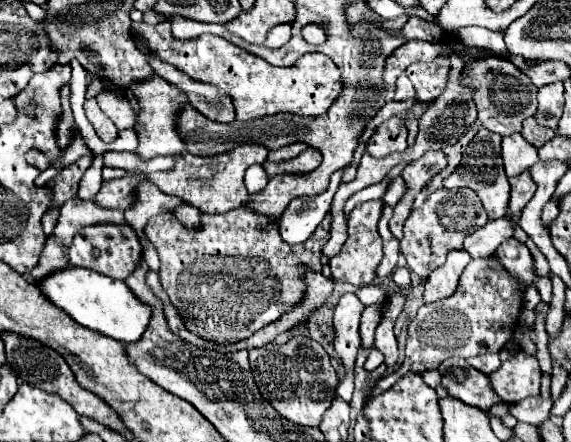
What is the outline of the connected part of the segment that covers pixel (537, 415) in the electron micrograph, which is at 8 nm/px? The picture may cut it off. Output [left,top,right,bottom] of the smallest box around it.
[510,400,552,424]

